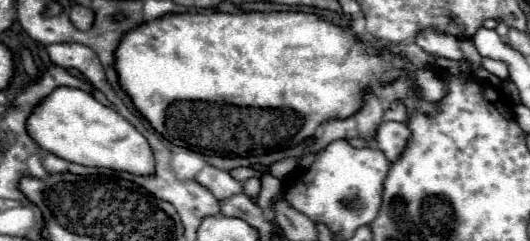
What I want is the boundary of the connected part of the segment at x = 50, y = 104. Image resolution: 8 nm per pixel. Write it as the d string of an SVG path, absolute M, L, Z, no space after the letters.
M56 88L30 116L28 132L42 150L64 160L138 176L154 176L154 152L148 140L114 108L100 104L84 90Z

